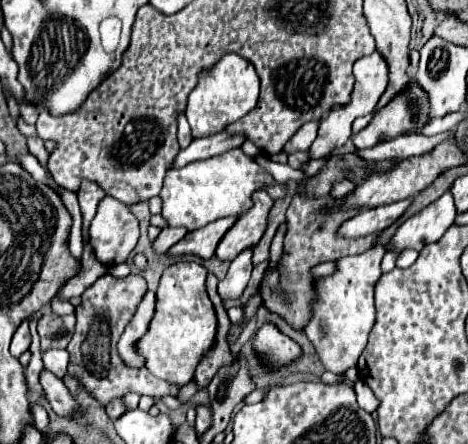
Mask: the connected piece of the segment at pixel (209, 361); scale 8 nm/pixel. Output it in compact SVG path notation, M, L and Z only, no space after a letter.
M209 272L207 276L207 294L215 306L217 312L217 334L215 334L215 344L205 352L205 356L201 358L201 362L197 364L197 372L195 372L195 382L199 388L207 386L211 382L211 378L215 376L215 372L227 364L227 360L231 360L231 352L229 352L229 344L227 344L227 330L231 326L229 316L223 308L223 302L217 294L217 278Z

